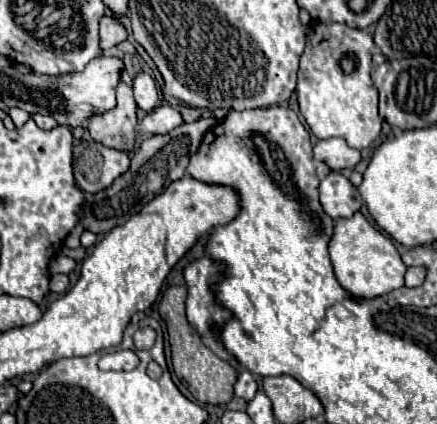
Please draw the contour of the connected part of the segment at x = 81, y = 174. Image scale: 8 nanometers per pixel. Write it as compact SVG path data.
M83 140L73 148L75 184L89 194L107 190L129 170L129 156L121 150L105 148L93 140Z

